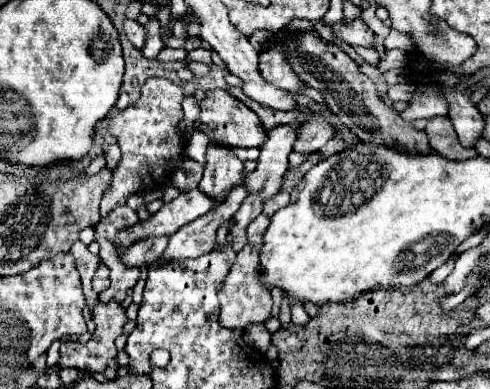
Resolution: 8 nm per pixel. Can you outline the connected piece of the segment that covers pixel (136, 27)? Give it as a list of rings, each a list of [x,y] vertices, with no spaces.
[[[126,19],[124,21],[125,36],[129,38],[129,42],[135,46],[135,48],[143,48],[145,44],[145,30],[139,22],[135,20]]]

